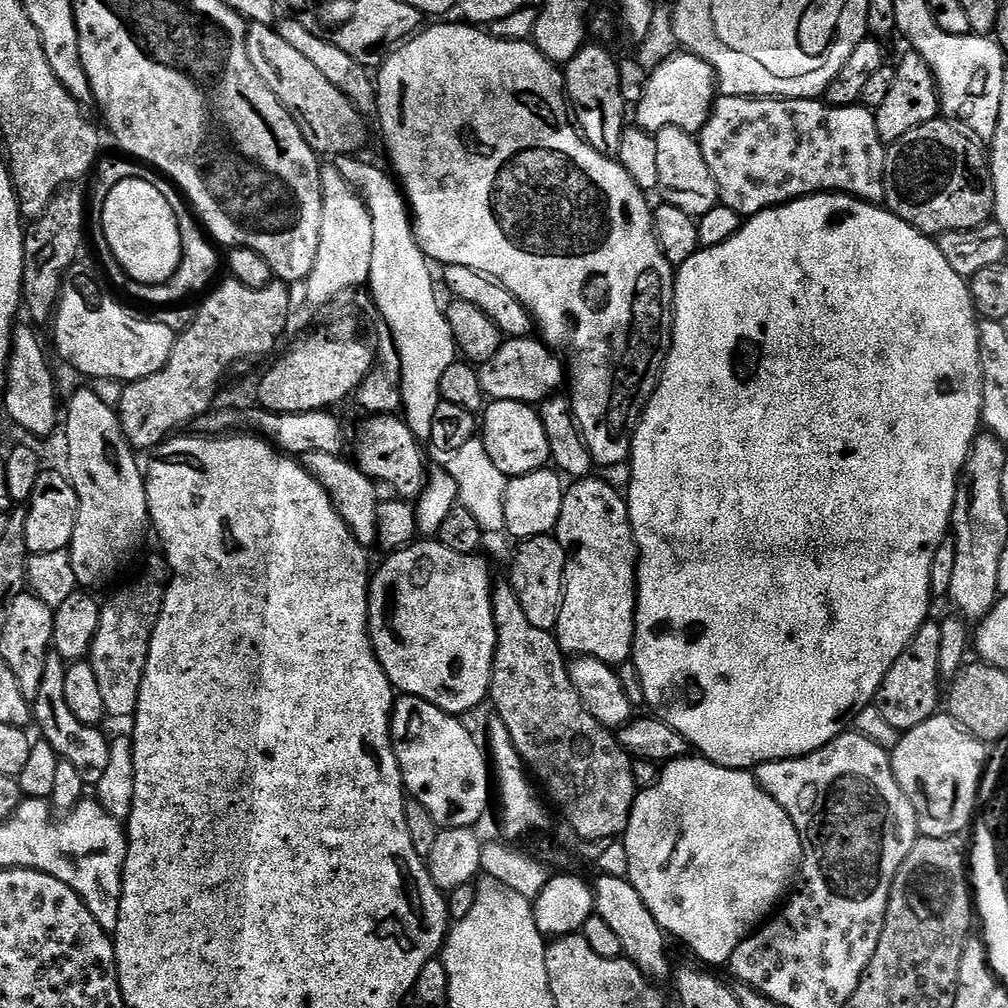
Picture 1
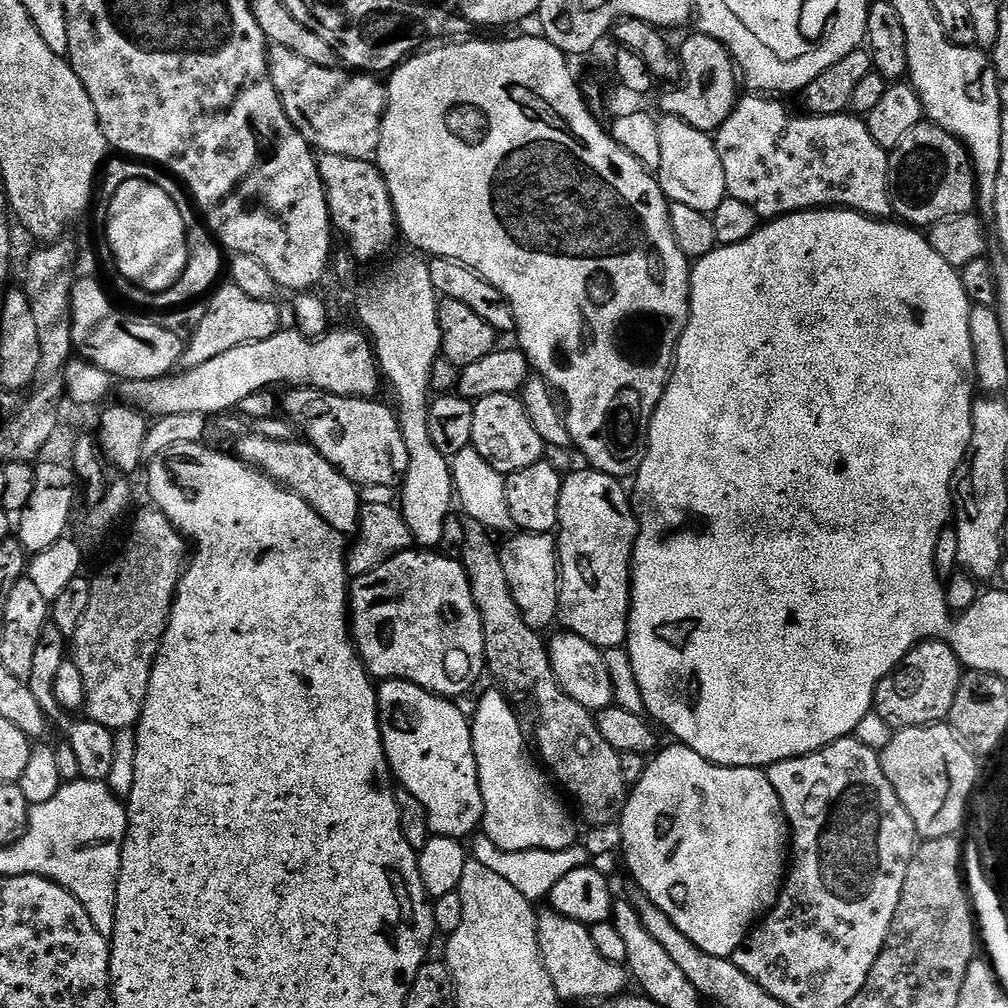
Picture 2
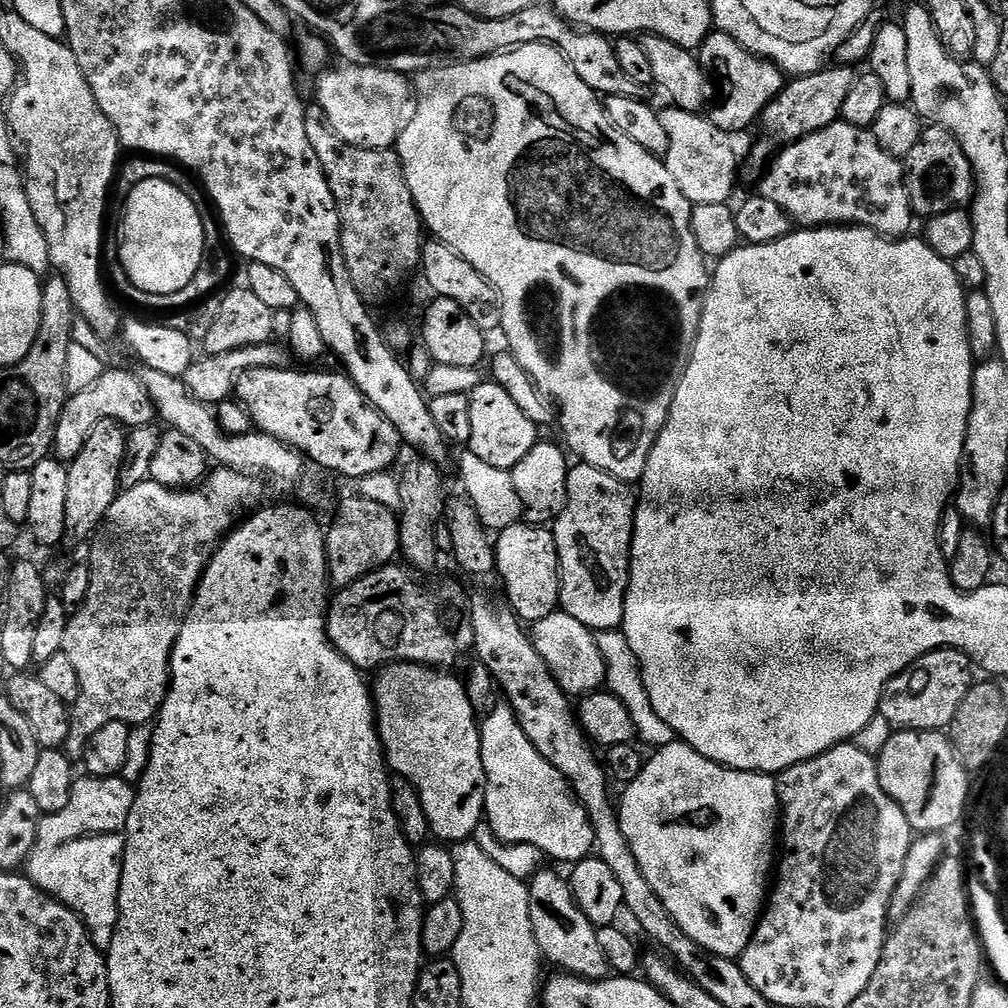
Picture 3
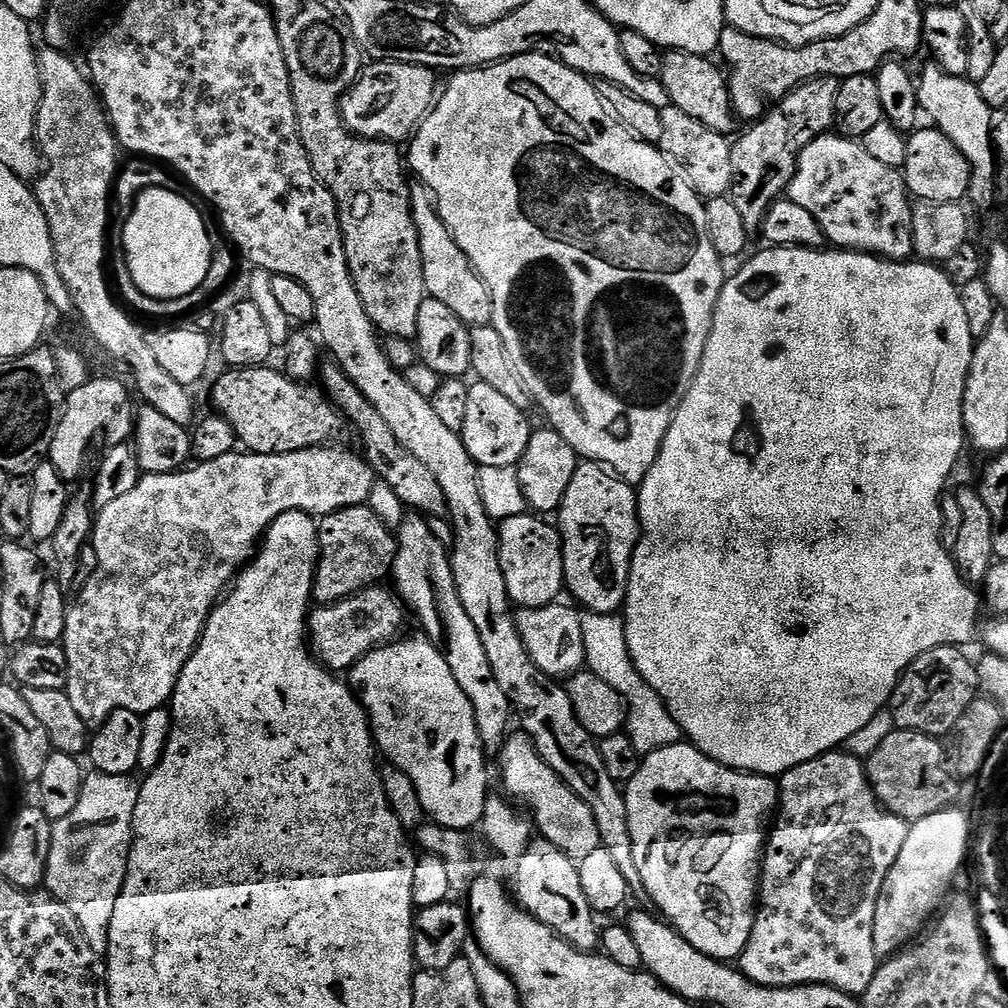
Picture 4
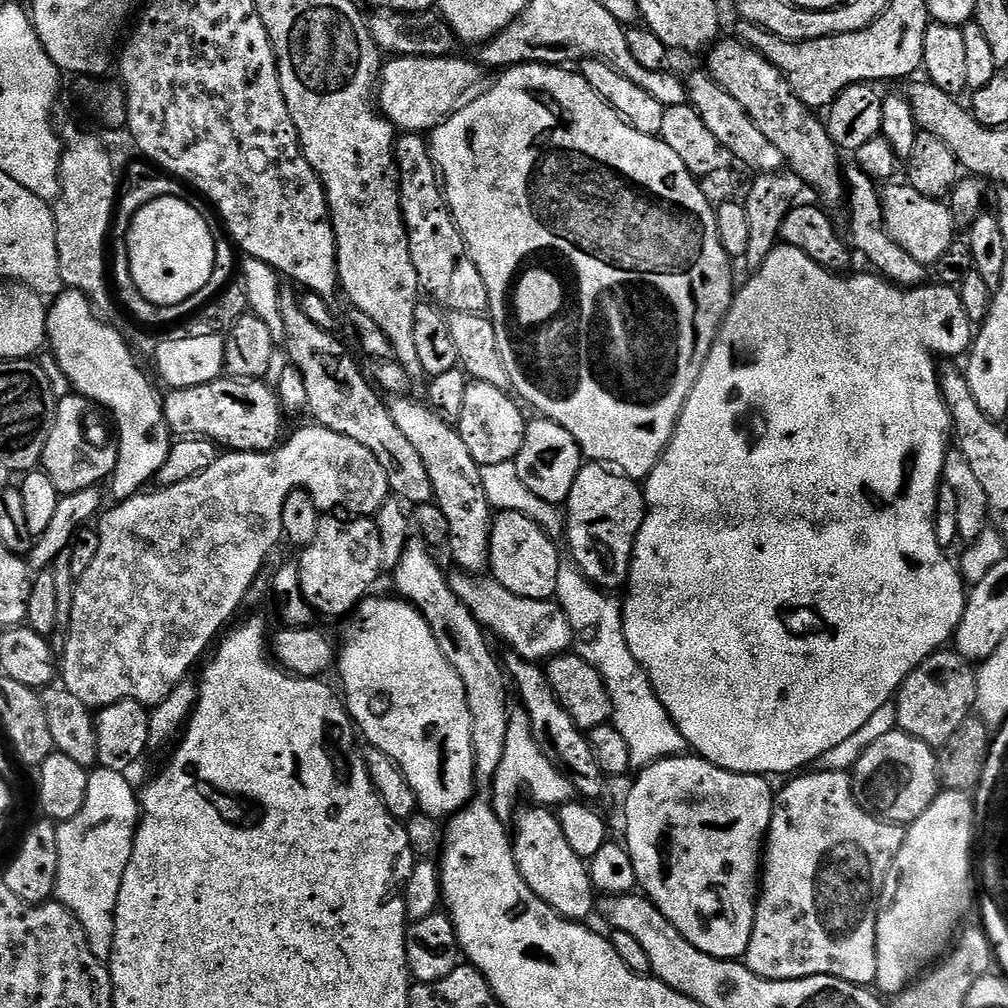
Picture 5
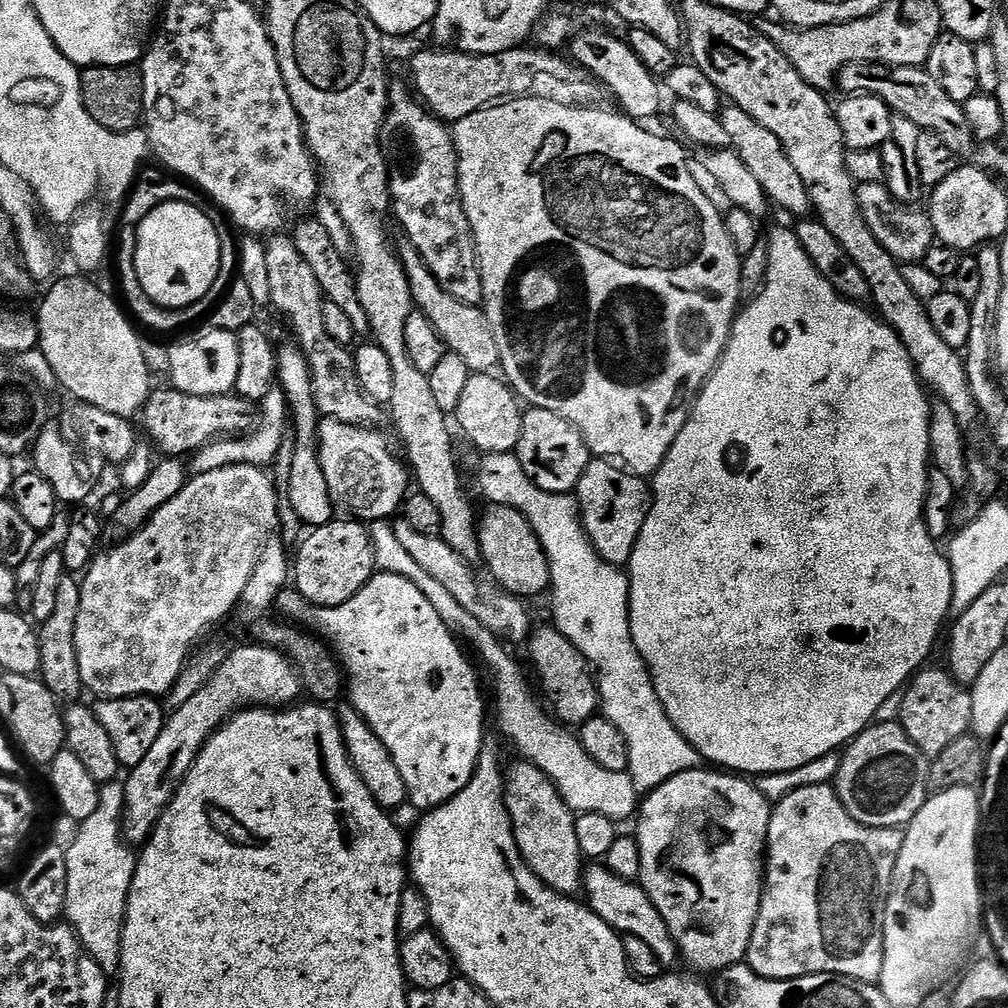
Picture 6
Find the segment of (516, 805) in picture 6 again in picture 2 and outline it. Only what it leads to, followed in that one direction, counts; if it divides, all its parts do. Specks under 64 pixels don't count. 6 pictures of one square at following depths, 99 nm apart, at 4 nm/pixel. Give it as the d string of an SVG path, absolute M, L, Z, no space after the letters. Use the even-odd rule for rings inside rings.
M545 910L537 915L536 933L542 962L550 974L550 982L554 982L561 1001L597 1000L597 1002L603 1002L621 995L627 989L624 987L630 984L630 976L625 965L606 962L606 958L598 954L589 925L579 924L562 914Z

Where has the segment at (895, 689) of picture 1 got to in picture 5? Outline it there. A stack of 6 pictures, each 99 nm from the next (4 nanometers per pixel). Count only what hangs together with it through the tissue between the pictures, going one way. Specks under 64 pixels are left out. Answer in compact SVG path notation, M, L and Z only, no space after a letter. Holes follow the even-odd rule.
M941 650L927 656L904 679L894 697L897 729L926 742L933 750L946 746L946 742L950 742L950 737L957 732L958 726L962 726L962 722L966 722L973 715L976 707L976 673L977 669L954 650Z

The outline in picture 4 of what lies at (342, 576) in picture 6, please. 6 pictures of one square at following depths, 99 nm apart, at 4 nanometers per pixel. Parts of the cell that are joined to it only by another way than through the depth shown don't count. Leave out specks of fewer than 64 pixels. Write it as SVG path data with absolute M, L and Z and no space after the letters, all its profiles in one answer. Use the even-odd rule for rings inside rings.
M359 504L353 508L341 508L339 512L319 521L320 559L316 562L316 574L312 591L317 605L333 604L347 596L371 588L383 576L389 575L396 560L397 537L387 524L372 513L371 508Z

